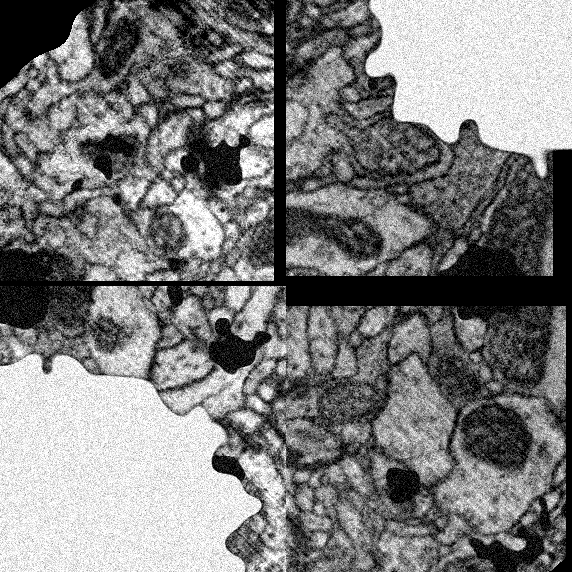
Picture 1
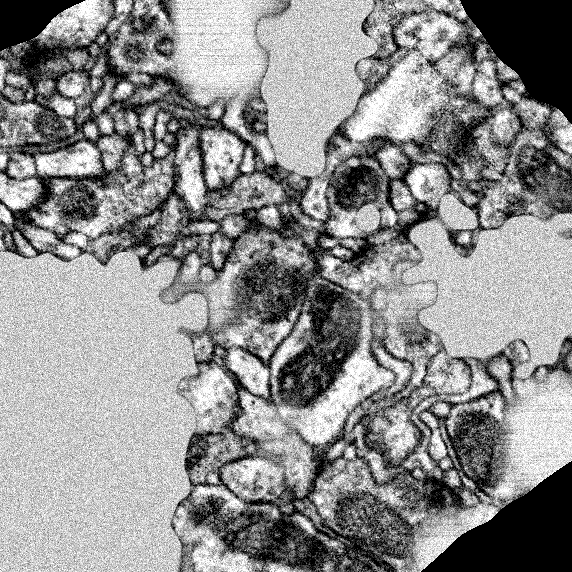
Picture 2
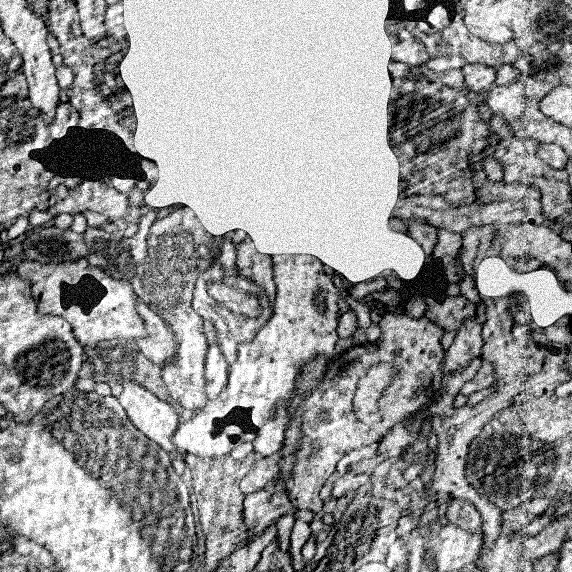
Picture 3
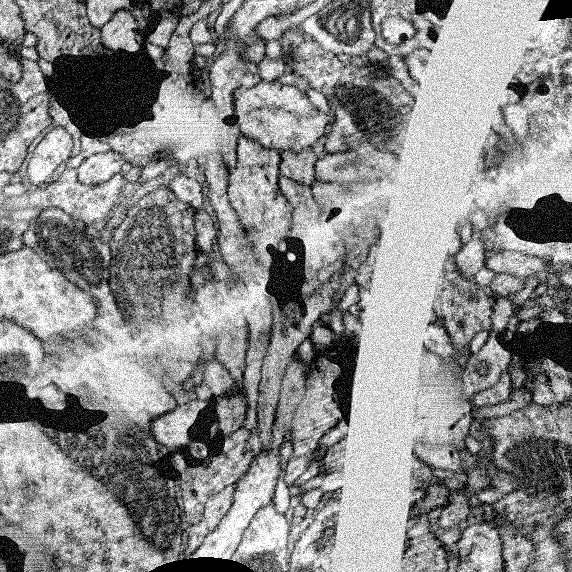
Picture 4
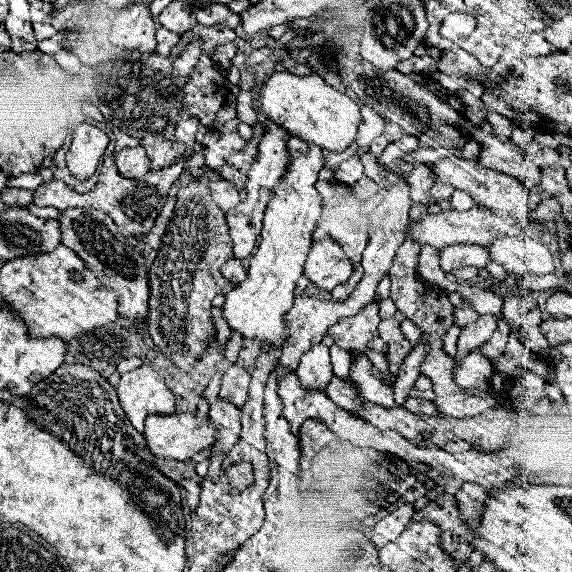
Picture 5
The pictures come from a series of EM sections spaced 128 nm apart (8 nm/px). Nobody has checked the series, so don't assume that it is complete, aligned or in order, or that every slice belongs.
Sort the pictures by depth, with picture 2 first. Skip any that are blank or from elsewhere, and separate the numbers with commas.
2, 1, 3, 4, 5

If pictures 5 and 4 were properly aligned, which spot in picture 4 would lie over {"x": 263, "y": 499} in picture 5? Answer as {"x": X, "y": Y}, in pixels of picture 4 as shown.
{"x": 249, "y": 488}

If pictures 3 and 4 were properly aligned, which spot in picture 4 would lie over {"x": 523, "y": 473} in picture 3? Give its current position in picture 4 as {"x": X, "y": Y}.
{"x": 565, "y": 478}

